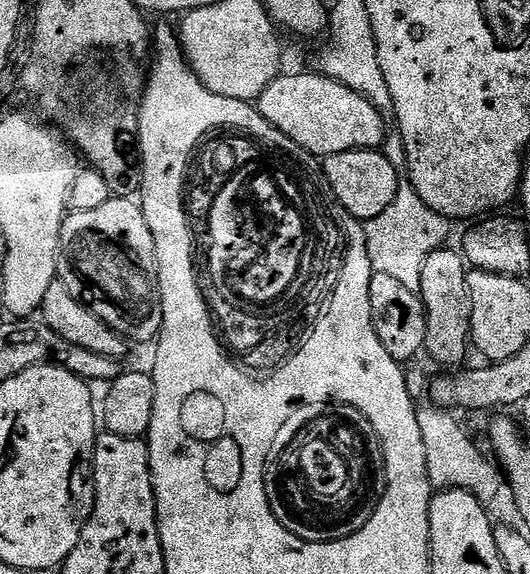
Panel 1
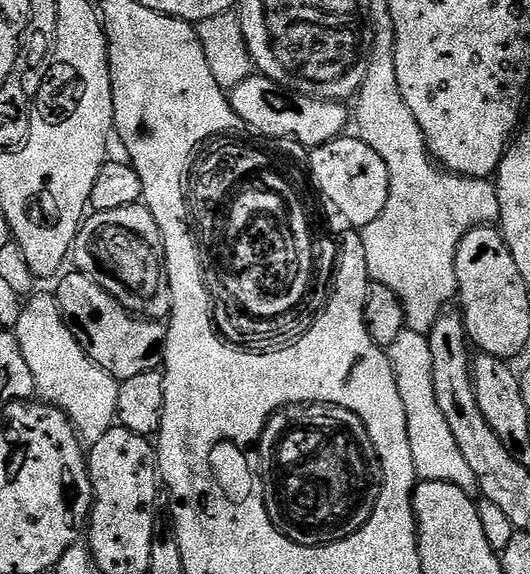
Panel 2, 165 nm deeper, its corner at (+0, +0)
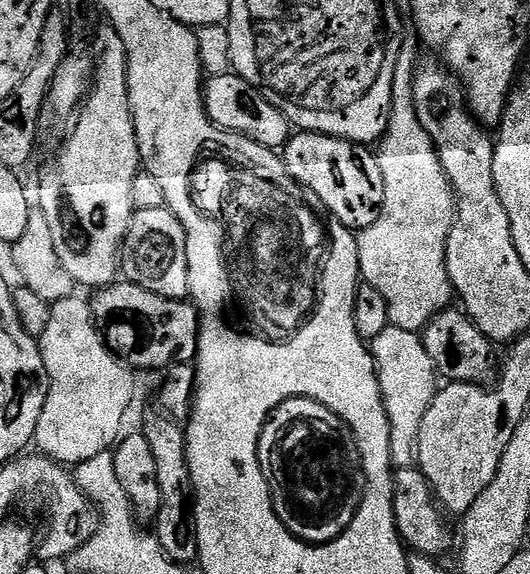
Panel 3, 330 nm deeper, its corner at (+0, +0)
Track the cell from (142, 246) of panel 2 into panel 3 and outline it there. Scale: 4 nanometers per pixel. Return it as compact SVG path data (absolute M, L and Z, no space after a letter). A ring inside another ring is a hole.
M166 206L158 210L139 210L122 245L122 272L129 281L162 298L183 300L188 296L186 230Z

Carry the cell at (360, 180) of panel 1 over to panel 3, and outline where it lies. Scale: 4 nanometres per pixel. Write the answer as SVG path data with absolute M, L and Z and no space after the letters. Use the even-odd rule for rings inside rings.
M297 131L282 149L284 167L313 197L317 196L330 211L336 215L335 219L347 228L359 230L370 226L380 213L384 204L384 183L380 161L372 156L367 147L362 144L352 144L348 140L339 140L333 136L323 136L317 132Z

